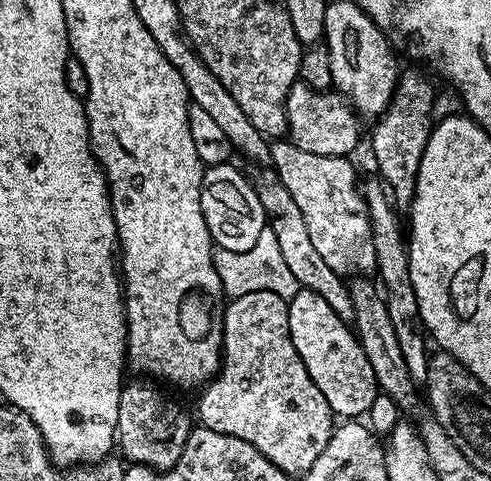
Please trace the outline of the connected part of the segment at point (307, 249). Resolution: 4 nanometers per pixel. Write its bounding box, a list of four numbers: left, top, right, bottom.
[253,172,354,324]

